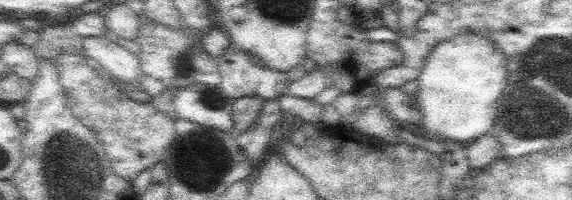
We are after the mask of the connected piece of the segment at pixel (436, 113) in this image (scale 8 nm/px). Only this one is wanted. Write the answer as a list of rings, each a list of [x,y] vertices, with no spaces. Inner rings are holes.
[[[476,33],[456,36],[439,42],[429,54],[419,82],[419,107],[423,114],[420,126],[436,139],[450,139],[469,144],[493,130],[498,101],[507,85],[509,70],[502,49],[488,37]]]

